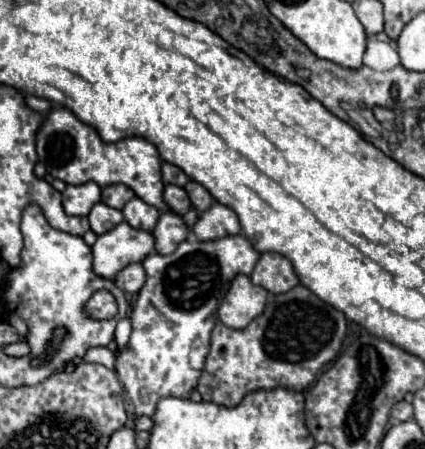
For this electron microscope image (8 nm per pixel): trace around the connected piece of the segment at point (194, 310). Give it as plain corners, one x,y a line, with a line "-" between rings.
241,234
211,242
191,240
181,242
169,256
153,252
143,260
147,280
129,318
133,326
131,338
119,352
115,366
137,416
153,416
157,402
165,396
191,396
209,354
219,302
229,290
231,280
237,274
249,276
261,256

